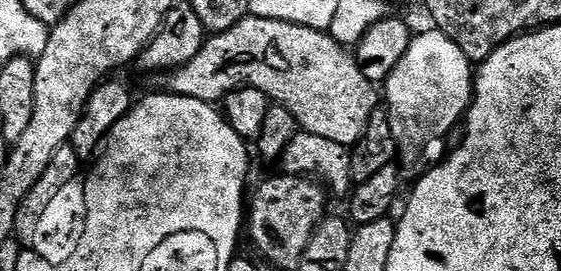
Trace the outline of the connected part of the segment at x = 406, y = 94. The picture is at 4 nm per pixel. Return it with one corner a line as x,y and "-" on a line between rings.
436,28
411,37
404,58
392,68
384,83
384,102
390,105
388,117
399,151
414,158
425,142
442,138
457,122
463,121
472,101
472,63
448,36

